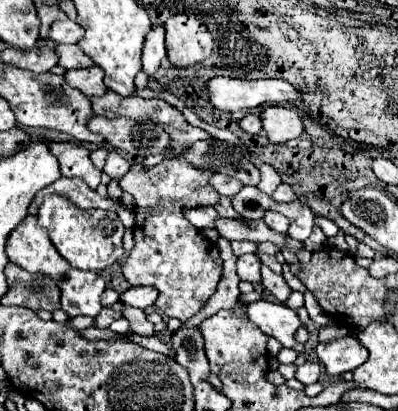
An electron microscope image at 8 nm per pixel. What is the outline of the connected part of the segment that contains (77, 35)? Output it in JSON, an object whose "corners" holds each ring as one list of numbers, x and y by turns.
{"corners":[[71,19,53,23,51,31,49,31,49,37,55,43,77,43,81,39,81,35,83,35,83,27]]}

